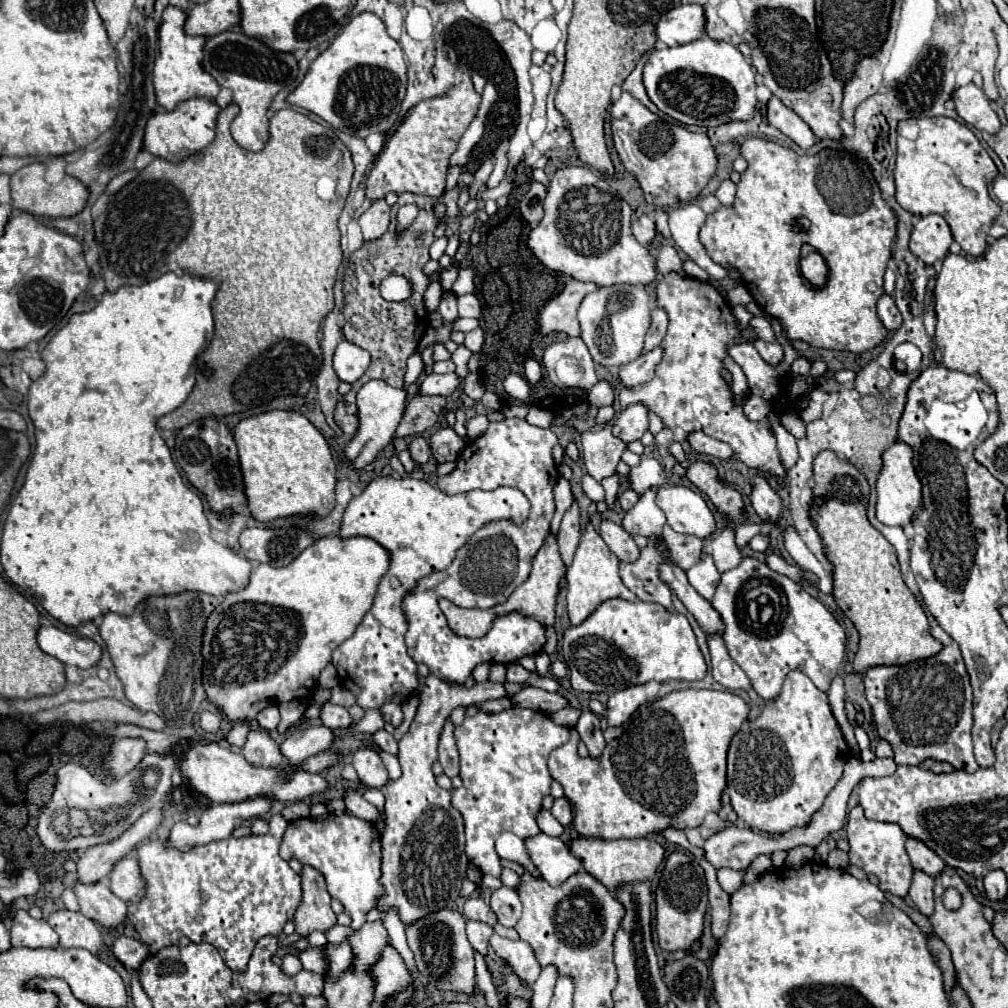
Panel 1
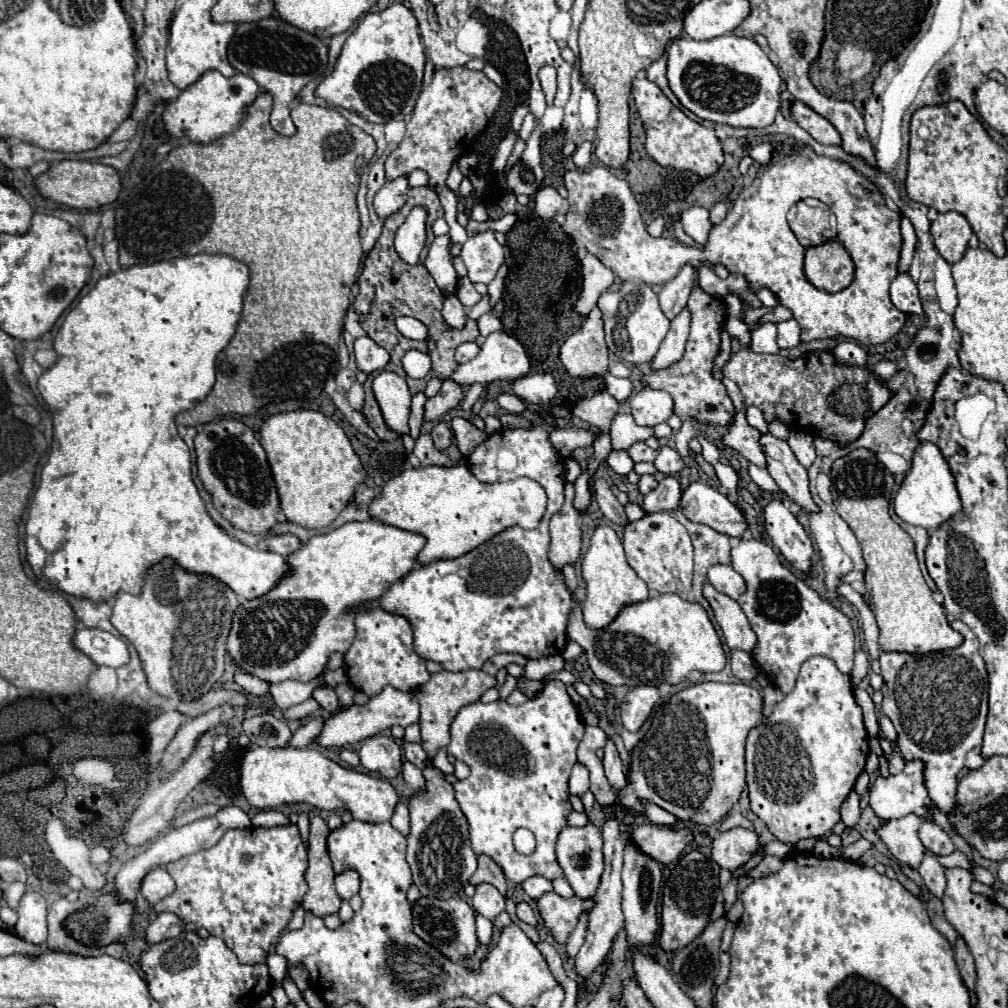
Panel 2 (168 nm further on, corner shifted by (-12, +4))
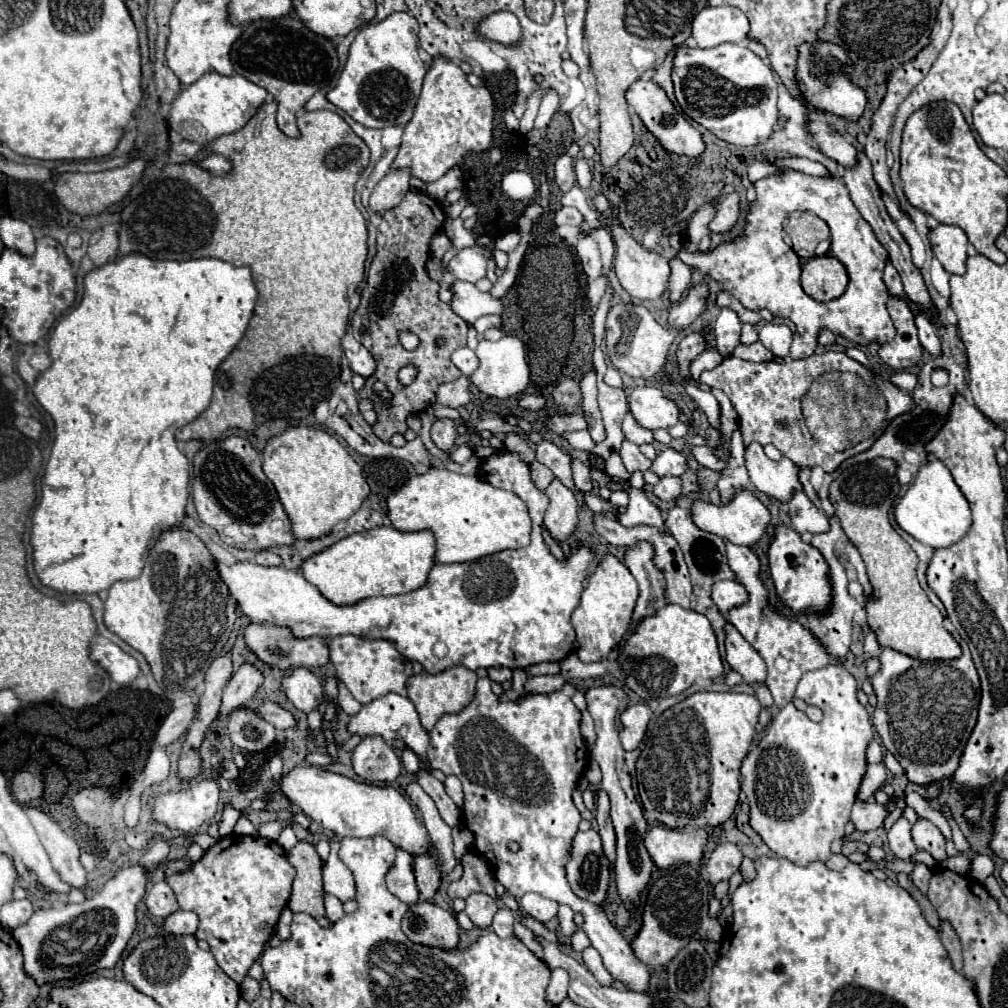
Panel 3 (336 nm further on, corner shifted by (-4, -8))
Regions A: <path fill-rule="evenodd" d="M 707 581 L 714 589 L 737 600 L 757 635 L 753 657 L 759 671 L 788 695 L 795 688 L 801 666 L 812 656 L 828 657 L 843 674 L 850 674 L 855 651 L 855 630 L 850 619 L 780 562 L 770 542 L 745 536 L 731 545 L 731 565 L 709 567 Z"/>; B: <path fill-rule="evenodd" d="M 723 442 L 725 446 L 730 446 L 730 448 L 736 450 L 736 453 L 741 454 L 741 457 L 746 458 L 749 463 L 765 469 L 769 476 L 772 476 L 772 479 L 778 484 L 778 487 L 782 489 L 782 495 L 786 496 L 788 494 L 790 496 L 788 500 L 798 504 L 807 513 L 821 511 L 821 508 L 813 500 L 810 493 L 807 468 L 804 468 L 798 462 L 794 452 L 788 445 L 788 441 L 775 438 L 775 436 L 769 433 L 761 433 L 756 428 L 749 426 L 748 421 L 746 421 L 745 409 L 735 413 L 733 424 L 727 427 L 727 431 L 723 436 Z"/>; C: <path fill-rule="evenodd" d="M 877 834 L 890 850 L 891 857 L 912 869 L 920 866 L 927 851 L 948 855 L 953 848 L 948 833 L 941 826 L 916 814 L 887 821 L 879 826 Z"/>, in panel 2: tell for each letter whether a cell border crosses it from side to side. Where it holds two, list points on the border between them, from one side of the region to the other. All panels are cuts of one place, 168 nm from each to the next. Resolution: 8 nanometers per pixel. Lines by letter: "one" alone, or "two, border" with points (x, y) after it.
A: two, border (731, 565), (744, 580), (746, 587), (737, 599)
B: two, border (762, 433), (759, 441), (765, 456), (766, 469)
C: two, border (923, 820), (919, 824), (917, 834), (926, 851)

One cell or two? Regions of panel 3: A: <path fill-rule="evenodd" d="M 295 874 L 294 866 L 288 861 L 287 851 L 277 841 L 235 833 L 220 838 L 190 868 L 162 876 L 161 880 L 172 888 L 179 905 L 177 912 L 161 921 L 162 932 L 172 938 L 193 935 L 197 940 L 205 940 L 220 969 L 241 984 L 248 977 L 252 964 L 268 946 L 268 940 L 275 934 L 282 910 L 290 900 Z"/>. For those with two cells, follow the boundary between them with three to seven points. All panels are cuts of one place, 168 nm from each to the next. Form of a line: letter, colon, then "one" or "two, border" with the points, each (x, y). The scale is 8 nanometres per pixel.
A: two, border (179, 909), (191, 910), (198, 918), (198, 925), (193, 935)

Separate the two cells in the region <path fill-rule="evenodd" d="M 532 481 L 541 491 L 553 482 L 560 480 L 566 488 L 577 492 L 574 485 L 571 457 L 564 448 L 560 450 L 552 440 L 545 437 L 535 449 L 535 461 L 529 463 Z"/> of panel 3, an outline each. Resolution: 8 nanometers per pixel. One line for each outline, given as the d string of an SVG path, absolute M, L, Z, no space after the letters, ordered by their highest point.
M545 437L536 446L535 461L548 466L554 473L555 479L560 480L572 492L577 492L574 485L571 457L564 448L560 450L552 440Z
M532 461L529 465L532 481L536 484L539 490L545 491L555 479L554 473L552 473L552 470L550 470L548 466L545 466L538 461Z

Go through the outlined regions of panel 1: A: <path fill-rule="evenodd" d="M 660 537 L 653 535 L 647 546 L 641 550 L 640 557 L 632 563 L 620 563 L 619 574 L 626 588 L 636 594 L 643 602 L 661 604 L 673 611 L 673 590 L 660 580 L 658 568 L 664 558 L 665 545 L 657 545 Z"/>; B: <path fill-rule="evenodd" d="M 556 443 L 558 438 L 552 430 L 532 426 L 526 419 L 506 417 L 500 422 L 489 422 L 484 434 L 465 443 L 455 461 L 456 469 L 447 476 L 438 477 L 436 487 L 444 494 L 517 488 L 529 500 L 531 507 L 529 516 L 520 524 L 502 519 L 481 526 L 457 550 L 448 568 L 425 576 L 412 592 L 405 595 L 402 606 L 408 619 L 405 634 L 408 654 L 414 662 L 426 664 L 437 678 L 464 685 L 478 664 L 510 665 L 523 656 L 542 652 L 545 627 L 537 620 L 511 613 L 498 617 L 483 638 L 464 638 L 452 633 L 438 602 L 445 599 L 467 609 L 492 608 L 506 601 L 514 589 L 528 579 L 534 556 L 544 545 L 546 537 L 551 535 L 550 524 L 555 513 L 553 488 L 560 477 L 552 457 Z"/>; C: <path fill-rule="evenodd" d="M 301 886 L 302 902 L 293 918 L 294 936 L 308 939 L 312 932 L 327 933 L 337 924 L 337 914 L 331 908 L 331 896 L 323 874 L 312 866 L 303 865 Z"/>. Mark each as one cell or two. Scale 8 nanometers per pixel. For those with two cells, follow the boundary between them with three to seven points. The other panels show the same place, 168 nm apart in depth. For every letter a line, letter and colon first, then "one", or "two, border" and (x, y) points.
A: one
B: one
C: one

